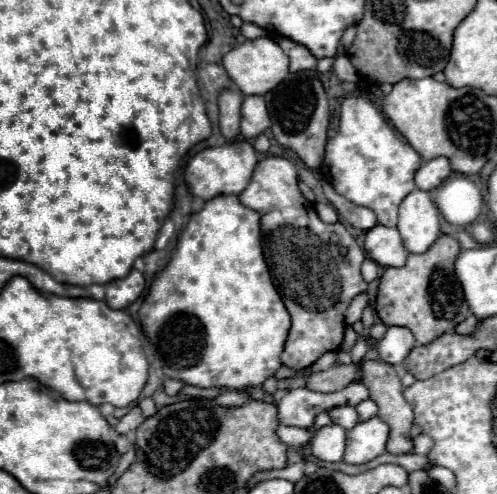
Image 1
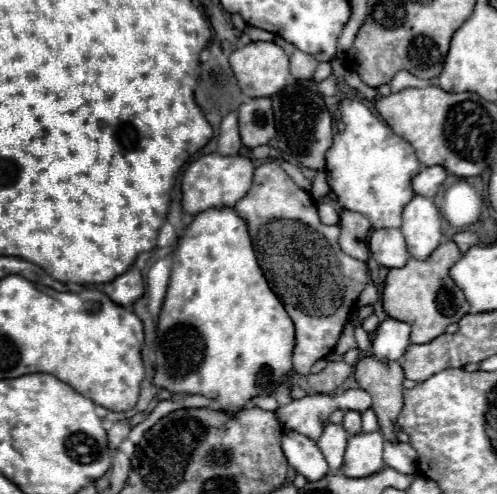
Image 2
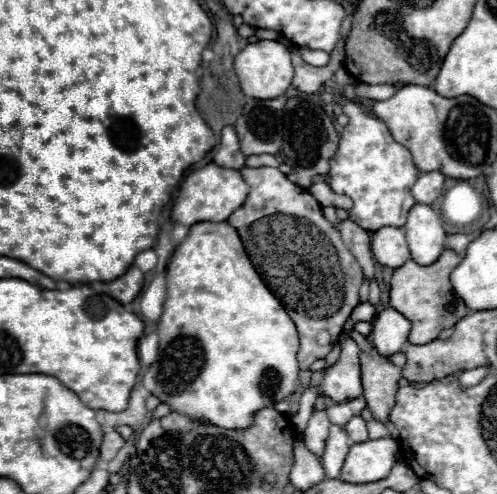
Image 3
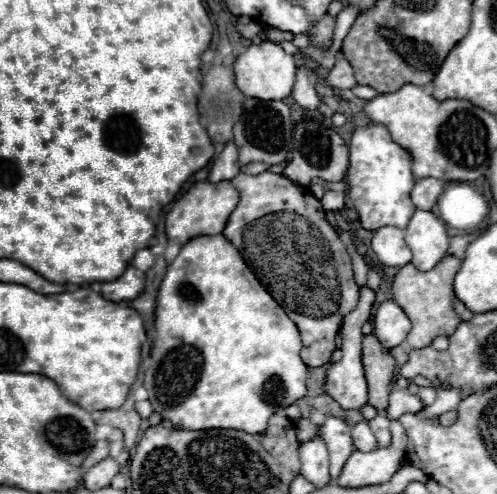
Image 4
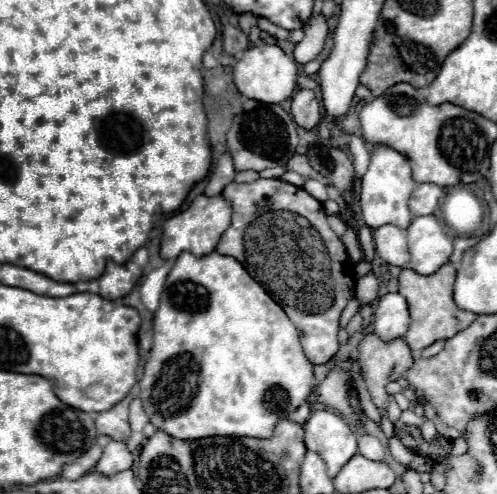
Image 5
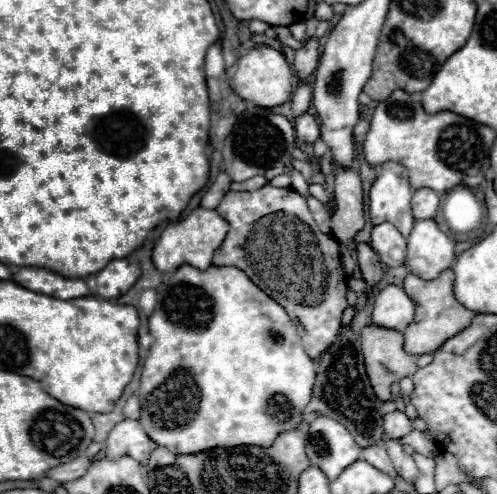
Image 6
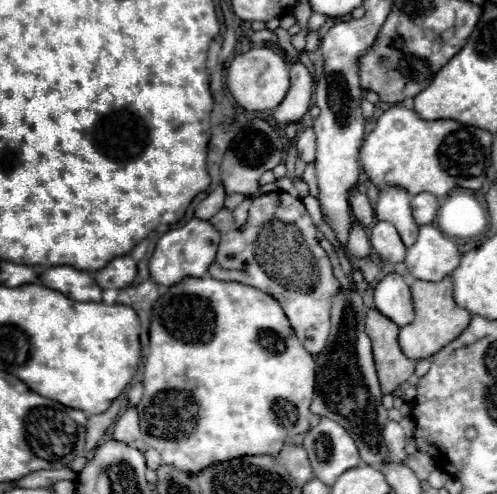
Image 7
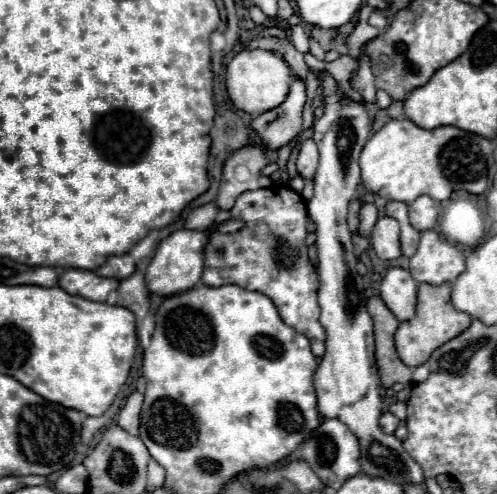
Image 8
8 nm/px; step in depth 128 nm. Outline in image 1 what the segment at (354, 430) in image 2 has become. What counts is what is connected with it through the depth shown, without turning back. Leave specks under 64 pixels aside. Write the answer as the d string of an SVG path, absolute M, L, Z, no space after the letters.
M336 406L336 408L328 410L328 416L332 418L334 424L338 424L338 426L342 426L346 430L350 430L358 422L358 414L356 414L356 410L352 406Z

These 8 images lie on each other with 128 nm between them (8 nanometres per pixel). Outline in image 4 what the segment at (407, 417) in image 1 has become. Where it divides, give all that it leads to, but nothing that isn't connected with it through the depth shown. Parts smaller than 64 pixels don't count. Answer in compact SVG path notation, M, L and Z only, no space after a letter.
M368 334L362 340L362 364L368 380L368 402L378 412L382 412L388 408L388 394L392 392L396 360L386 348L382 348L374 334Z

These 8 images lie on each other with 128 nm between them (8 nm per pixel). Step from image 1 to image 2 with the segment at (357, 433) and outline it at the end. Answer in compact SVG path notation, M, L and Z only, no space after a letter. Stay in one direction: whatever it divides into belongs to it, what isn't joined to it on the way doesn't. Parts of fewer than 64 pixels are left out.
M360 432L356 436L350 436L340 472L352 478L370 476L378 472L380 468L384 468L382 448L384 448L382 432Z

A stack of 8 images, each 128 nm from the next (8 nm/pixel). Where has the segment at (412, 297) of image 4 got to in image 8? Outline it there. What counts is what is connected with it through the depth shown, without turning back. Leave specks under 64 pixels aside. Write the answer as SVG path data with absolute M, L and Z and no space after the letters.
M418 284L416 316L408 322L402 322L396 330L396 352L406 366L414 368L414 366L426 364L426 360L434 350L438 350L448 340L456 338L460 332L464 332L470 326L472 318L466 312L460 312L452 306L450 290L452 290L452 284L440 284L440 286Z

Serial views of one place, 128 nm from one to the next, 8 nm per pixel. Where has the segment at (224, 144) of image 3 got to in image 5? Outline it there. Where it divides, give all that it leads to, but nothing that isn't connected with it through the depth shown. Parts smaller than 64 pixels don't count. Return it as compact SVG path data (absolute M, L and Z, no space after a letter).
M226 152L220 156L220 160L216 162L210 178L208 178L208 184L206 184L206 190L204 194L206 196L216 196L224 190L224 186L228 186L236 176L236 170L234 170L234 164L232 164L232 156Z

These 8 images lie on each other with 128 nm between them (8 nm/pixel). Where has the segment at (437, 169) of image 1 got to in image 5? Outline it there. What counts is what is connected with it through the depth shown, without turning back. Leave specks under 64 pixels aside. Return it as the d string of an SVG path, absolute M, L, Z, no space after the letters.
M420 184L410 196L410 212L414 216L432 214L436 210L442 194L444 194L444 190L436 184Z

